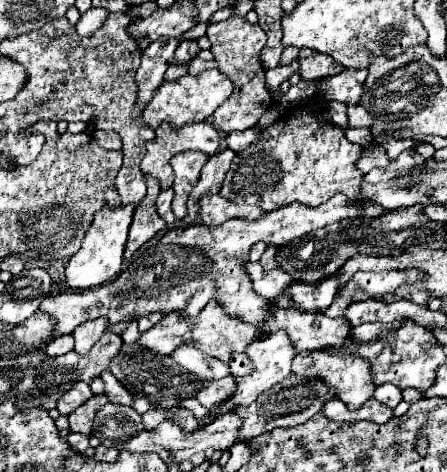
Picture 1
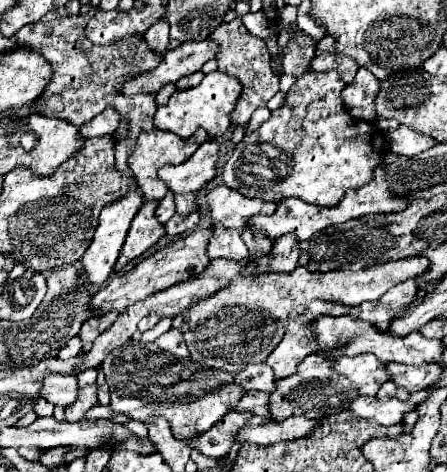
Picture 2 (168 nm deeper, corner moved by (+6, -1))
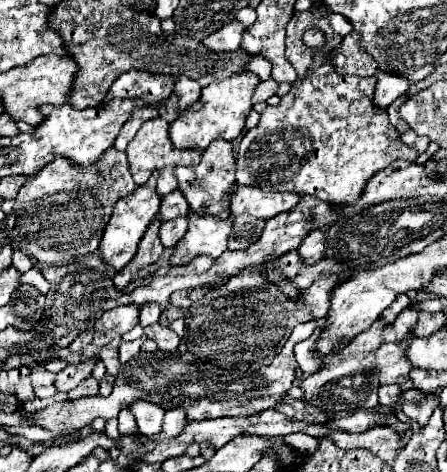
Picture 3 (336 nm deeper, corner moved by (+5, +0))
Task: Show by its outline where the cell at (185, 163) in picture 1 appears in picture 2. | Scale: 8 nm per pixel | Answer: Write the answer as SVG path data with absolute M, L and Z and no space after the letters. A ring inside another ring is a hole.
M213 141L201 145L191 159L181 165L165 165L159 171L161 181L173 191L179 215L189 215L197 207L197 193L215 177L219 147Z

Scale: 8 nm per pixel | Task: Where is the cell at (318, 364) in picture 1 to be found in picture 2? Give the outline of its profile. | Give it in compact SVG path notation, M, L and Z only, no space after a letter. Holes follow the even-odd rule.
M371 353L339 357L331 367L335 373L345 375L361 395L377 395L377 389L387 381L385 365Z

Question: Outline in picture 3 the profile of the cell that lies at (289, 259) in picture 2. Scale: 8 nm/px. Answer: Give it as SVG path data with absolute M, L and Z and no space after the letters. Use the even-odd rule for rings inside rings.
M312 230L300 244L298 248L298 254L310 262L310 264L316 264L324 258L326 254L326 236L322 230Z

